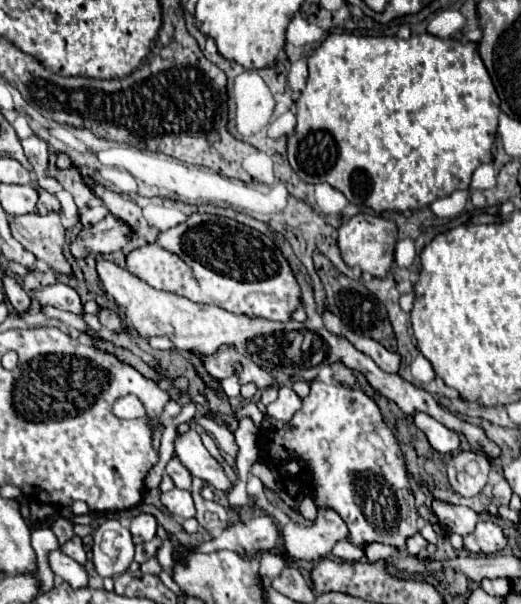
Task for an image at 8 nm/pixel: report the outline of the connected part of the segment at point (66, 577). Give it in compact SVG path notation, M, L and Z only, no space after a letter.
M60 550L50 552L50 568L56 576L60 576L64 582L68 582L72 588L84 588L88 586L88 572L82 564L72 560L70 556L64 556Z

